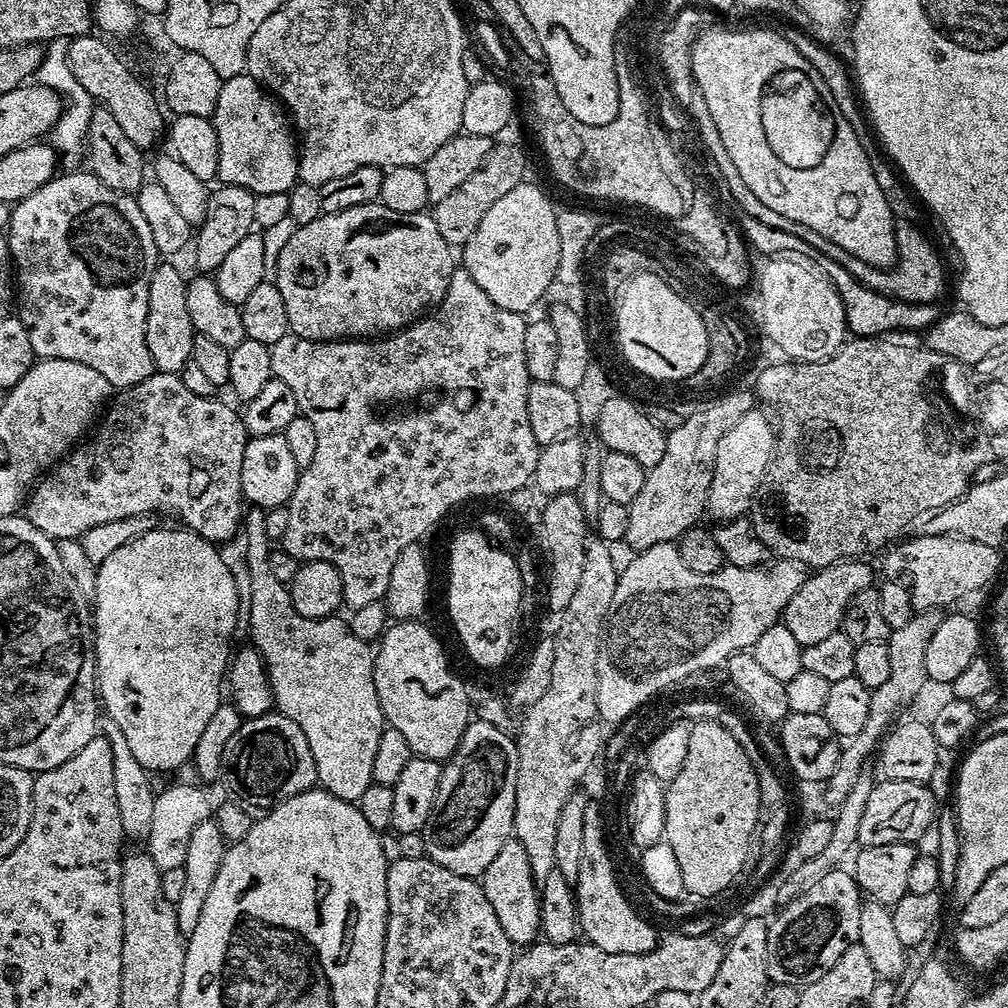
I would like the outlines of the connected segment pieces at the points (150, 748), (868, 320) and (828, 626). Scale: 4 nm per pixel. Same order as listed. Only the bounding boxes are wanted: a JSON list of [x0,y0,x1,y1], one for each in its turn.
[[94,526,238,774],[814,254,942,338],[782,558,873,646]]

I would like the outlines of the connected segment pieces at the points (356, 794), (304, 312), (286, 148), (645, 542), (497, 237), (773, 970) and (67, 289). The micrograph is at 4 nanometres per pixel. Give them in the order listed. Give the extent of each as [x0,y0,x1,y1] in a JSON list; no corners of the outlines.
[[242,507,386,802],[274,203,458,340],[210,75,300,194],[623,390,754,553],[462,182,558,314],[766,870,862,986],[6,170,158,390]]

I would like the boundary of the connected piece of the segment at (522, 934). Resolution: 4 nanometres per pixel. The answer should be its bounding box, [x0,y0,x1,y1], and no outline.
[482,838,540,946]

